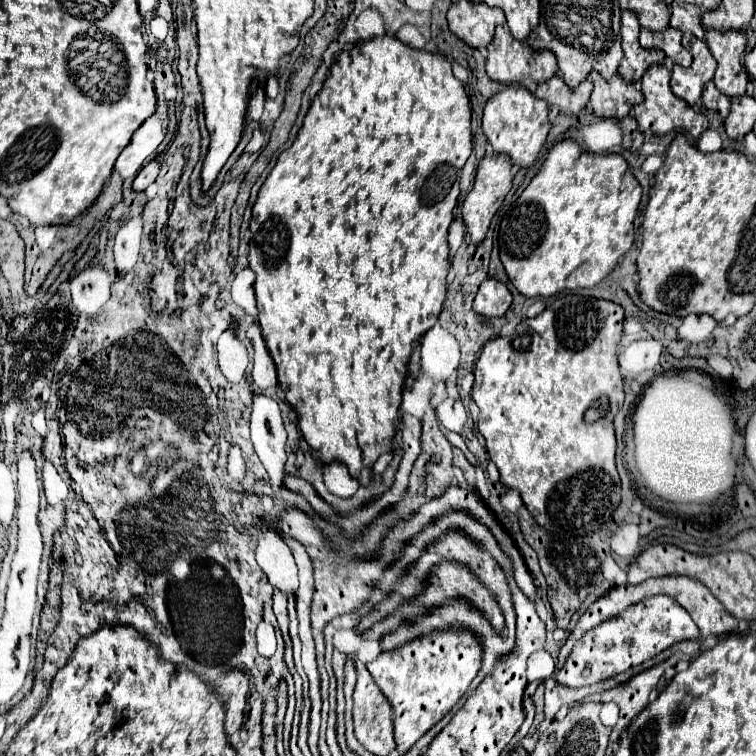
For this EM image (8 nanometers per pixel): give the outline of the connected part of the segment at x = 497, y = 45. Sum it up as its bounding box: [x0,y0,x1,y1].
[487,25,533,85]

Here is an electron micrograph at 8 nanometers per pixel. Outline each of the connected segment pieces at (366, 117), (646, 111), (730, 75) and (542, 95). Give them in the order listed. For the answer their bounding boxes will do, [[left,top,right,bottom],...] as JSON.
[[249,35,473,479],[635,65,707,139],[705,31,749,97],[535,75,593,115]]

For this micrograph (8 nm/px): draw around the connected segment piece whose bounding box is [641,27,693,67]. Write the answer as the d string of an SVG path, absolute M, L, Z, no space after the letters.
M667 27L663 33L651 33L647 29L641 29L641 47L645 49L661 49L665 55L683 67L692 64L692 55L681 45L681 31Z

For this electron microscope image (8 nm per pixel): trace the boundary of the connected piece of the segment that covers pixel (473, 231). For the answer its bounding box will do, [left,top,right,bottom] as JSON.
[463,155,511,245]

